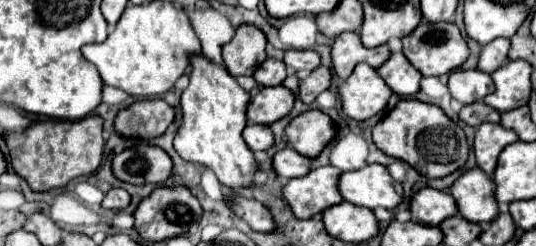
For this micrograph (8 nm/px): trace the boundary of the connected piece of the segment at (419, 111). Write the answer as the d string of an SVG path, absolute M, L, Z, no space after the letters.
M401 99L395 109L375 125L373 141L383 153L409 163L429 179L451 175L461 169L469 157L469 143L463 129L451 121L441 107L417 99Z

